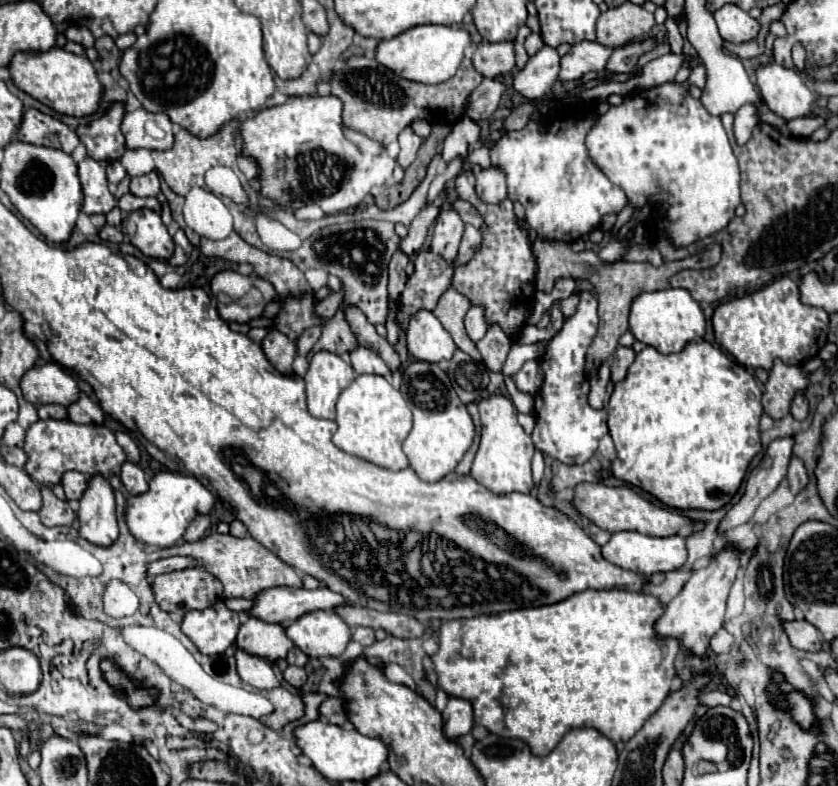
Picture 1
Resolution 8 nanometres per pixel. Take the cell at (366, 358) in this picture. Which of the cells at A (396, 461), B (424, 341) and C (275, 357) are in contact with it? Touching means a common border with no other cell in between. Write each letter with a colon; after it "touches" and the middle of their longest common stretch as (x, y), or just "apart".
A: touches (374, 374)
B: apart
C: apart

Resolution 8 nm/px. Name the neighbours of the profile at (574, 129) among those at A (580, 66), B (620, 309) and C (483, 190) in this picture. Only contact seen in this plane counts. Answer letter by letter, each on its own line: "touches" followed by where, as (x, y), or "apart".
A: apart
B: touches (553, 240)
C: touches (504, 177)

